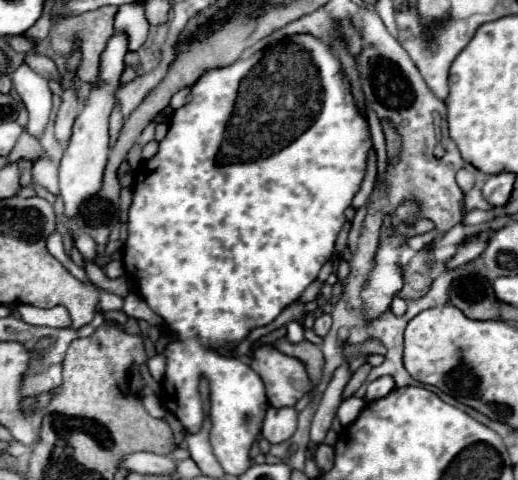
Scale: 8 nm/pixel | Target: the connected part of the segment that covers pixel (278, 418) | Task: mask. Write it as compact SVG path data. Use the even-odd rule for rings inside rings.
M268 408L262 424L262 436L270 444L280 444L288 440L296 430L296 418L298 412L294 408Z

